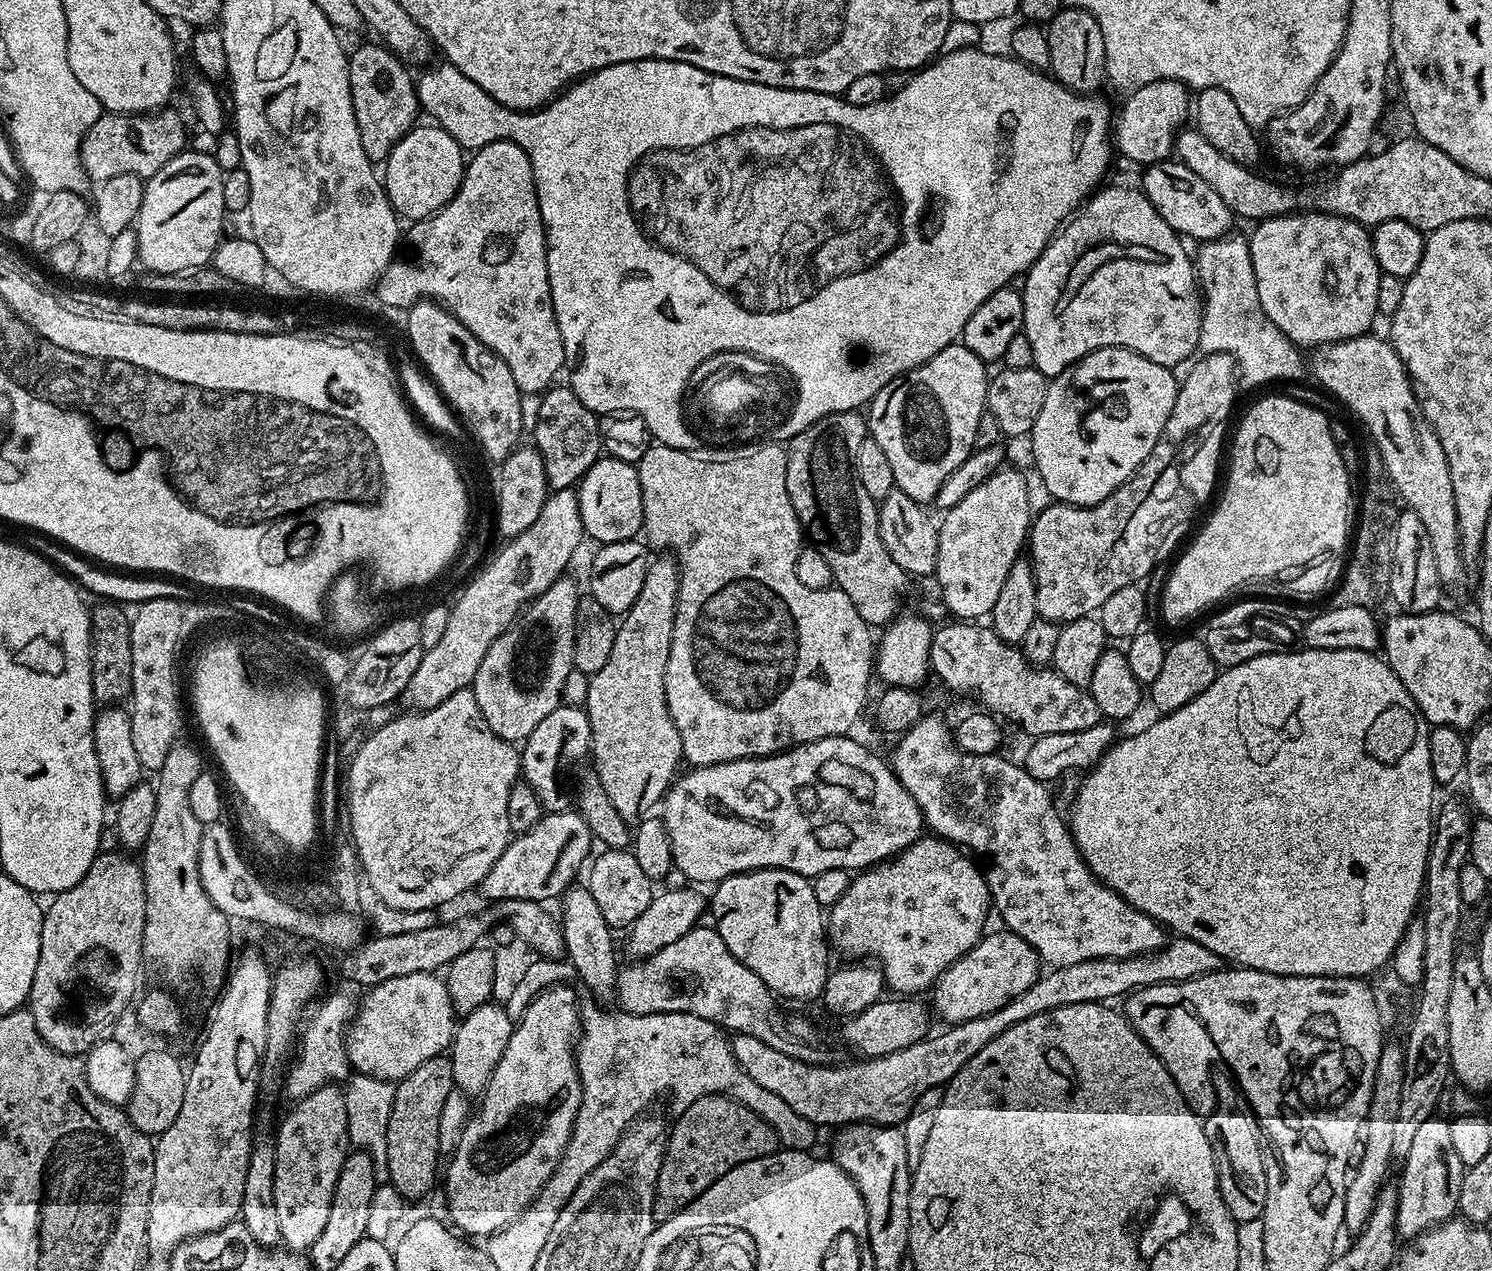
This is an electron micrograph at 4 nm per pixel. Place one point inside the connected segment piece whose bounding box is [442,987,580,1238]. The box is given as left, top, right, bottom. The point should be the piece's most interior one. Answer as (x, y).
(507, 1150)

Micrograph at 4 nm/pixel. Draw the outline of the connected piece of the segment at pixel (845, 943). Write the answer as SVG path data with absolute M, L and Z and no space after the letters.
M928 834L887 862L853 875L848 889L830 907L826 928L835 951L837 948L842 955L848 956L844 958L871 958L875 961L884 974L885 985L896 991L893 993L927 993L943 972L985 935L984 923L988 920L991 904L992 896L988 893L988 881L981 865L952 841Z

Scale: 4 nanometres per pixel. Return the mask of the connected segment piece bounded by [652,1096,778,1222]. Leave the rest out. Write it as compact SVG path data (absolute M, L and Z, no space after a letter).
M703 1096L677 1116L680 1117L677 1118L676 1125L673 1128L671 1125L667 1133L668 1146L664 1150L664 1161L656 1183L656 1197L652 1203L652 1218L656 1222L668 1220L678 1214L687 1204L697 1200L707 1188L714 1186L714 1182L718 1182L722 1174L739 1168L742 1162L770 1156L778 1148L774 1129L761 1116L754 1114L754 1110L742 1106L729 1096Z

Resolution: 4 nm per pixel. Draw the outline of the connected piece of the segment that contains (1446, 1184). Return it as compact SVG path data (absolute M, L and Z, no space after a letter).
M1431 1118L1422 1122L1415 1132L1409 1157L1402 1165L1404 1173L1398 1183L1398 1210L1396 1211L1396 1230L1401 1237L1415 1238L1437 1224L1445 1224L1457 1215L1460 1207L1462 1178L1466 1171L1464 1164L1454 1150L1447 1119Z

